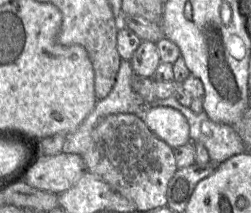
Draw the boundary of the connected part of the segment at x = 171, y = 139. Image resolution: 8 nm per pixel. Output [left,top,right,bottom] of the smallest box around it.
[139,107,190,148]

